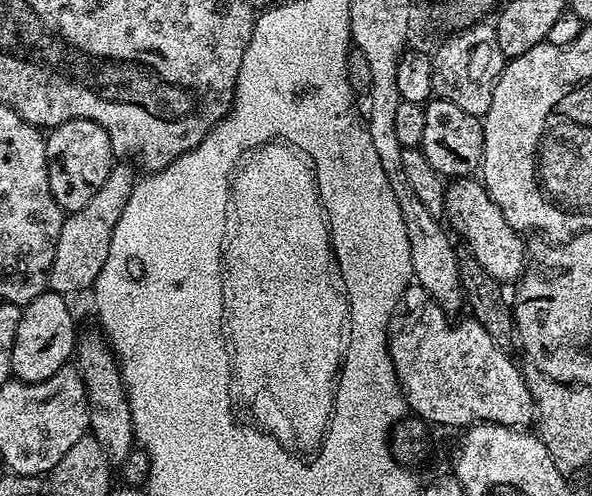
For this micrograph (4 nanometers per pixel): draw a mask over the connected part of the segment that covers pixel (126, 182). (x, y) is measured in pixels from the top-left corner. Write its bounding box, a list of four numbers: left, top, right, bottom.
[48,163,137,296]

